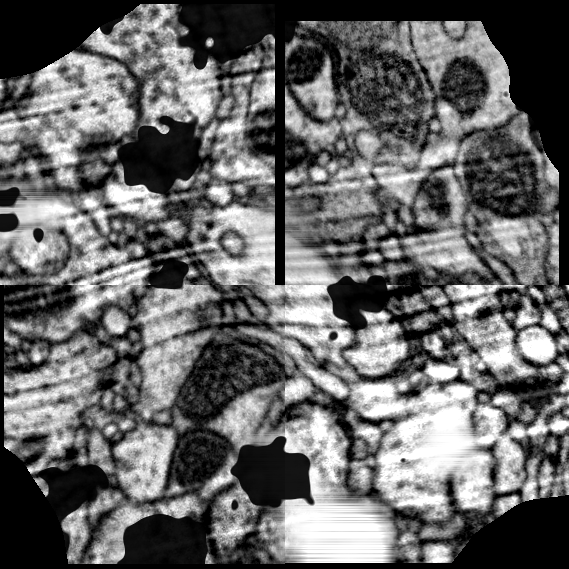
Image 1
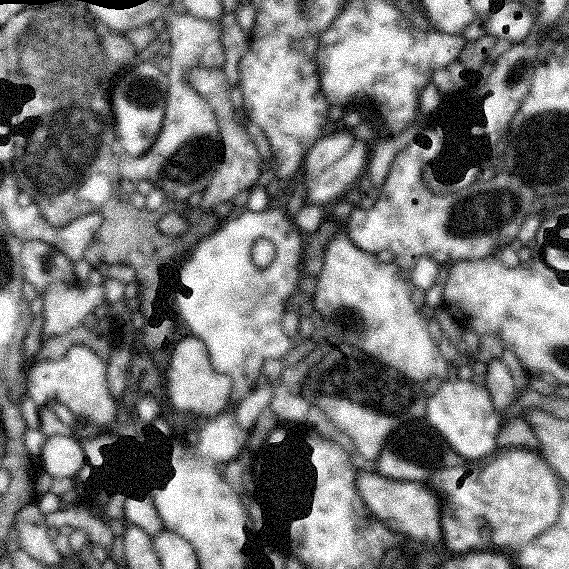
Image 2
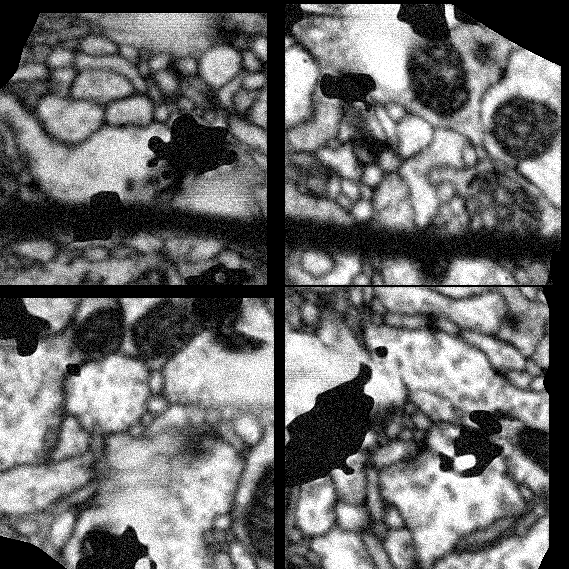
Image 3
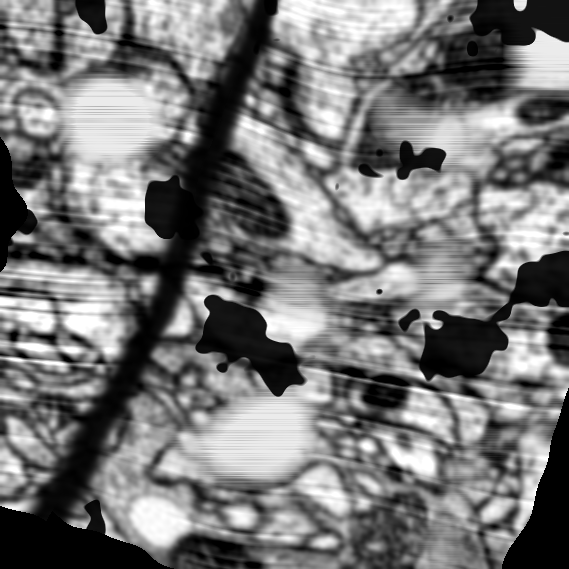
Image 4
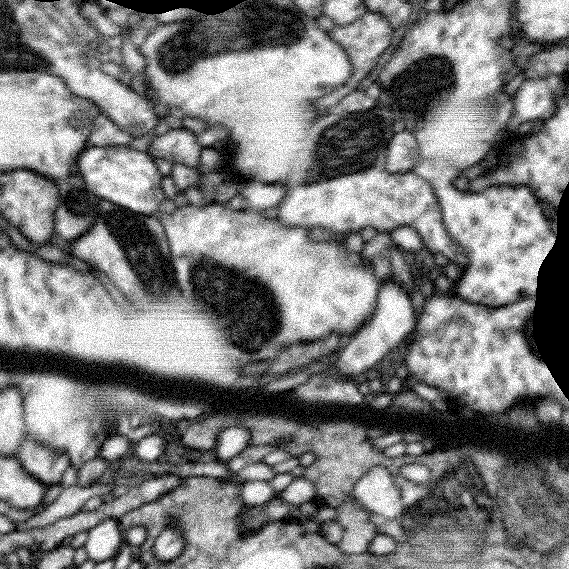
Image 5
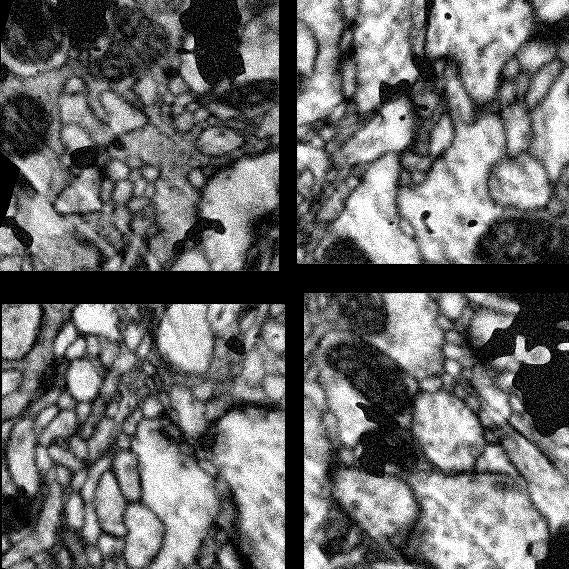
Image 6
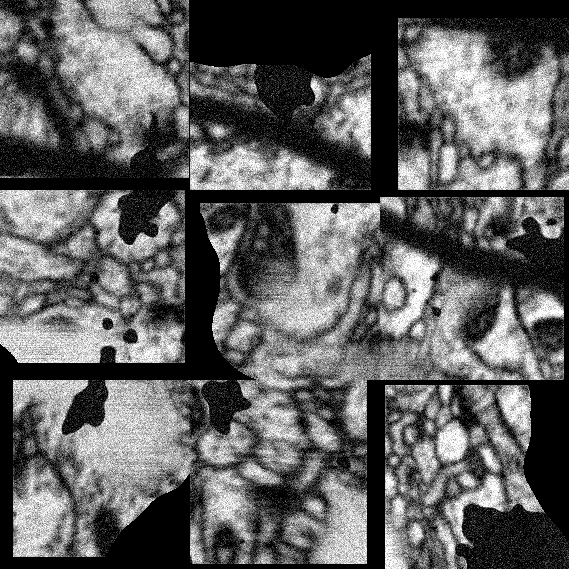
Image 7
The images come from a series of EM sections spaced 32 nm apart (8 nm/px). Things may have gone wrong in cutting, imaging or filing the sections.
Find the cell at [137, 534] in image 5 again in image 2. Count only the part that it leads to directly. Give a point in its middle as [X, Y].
[64, 417]

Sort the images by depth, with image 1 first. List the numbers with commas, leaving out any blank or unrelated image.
1, 2, 7, 3, 6, 4, 5

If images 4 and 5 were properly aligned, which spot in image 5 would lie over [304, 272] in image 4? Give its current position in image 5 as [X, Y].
[312, 355]

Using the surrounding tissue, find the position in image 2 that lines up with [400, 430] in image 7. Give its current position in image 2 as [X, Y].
[111, 507]

